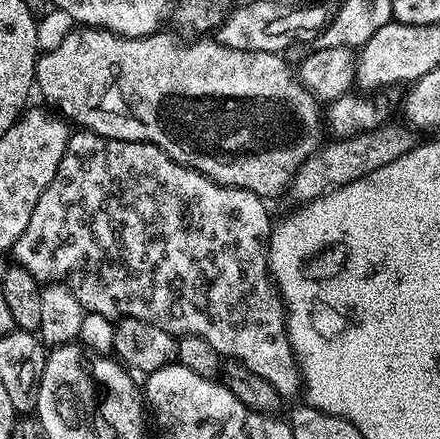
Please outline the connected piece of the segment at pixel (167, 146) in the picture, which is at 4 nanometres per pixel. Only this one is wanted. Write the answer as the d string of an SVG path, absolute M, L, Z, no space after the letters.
M76 26L66 38L62 38L59 46L54 50L43 53L36 62L35 87L46 99L50 100L73 125L81 129L94 132L99 136L105 136L111 140L125 140L126 142L142 142L153 144L161 148L172 160L185 164L203 176L208 176L218 184L225 184L231 188L245 188L254 194L271 198L279 192L287 193L296 172L310 155L308 148L308 124L316 120L317 97L312 94L300 82L297 73L288 69L288 64L283 55L274 52L243 52L234 50L216 43L212 38L200 38L197 44L188 44L185 48L179 48L164 30L157 30L150 36L143 38L129 38L117 36L115 32L108 32L105 28L90 28L87 26Z

